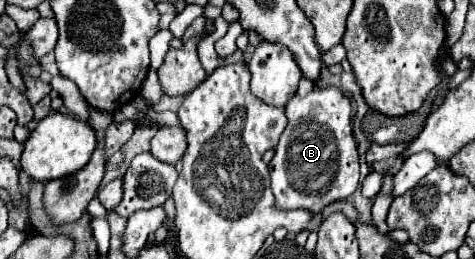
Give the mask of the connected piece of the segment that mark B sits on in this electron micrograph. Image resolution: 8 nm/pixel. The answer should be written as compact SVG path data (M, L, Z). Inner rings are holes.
M335 85L315 87L305 97L291 97L285 113L287 129L281 133L275 157L269 163L275 207L321 213L327 205L353 195L359 185L359 151L351 127L349 97ZM299 123L309 125L307 129L299 129Z

